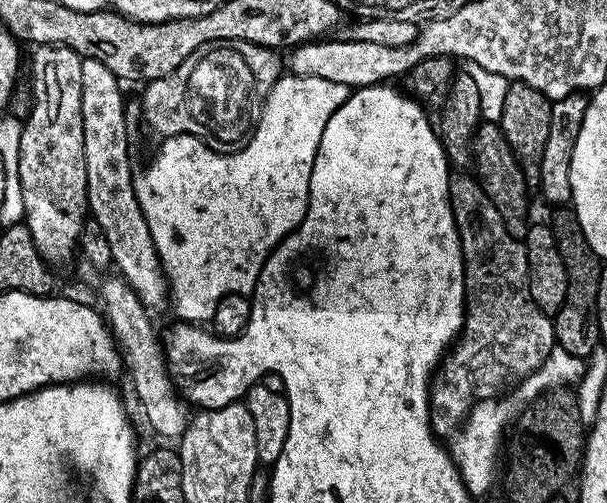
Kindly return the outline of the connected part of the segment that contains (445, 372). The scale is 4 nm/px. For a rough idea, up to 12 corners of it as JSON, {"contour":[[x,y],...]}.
{"contour":[[466,173],[450,180],[466,305],[428,383],[428,427],[556,345],[532,301],[525,242]]}

